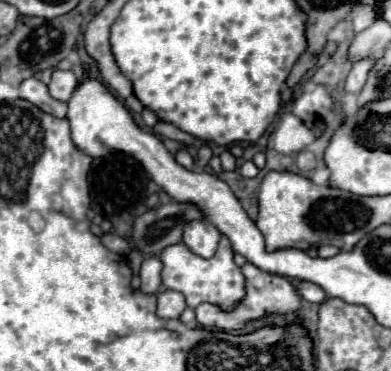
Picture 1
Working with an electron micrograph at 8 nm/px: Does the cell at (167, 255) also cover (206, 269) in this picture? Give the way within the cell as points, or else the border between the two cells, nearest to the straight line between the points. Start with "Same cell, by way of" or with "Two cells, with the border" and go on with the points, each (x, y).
Same cell, by way of (189, 272)

